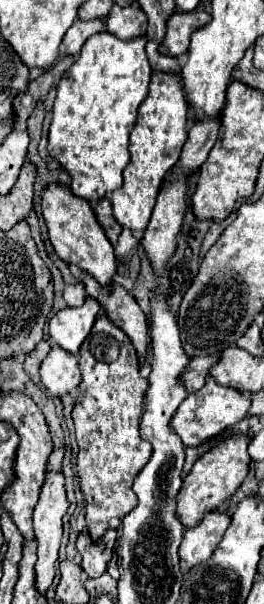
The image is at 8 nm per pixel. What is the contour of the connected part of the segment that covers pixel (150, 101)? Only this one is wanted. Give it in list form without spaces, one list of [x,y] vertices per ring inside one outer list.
[[[153,73],[149,95],[141,103],[139,119],[131,131],[131,139],[129,139],[131,163],[125,167],[123,187],[113,191],[111,195],[113,215],[119,221],[119,225],[123,225],[125,229],[131,231],[147,229],[163,177],[179,161],[183,143],[187,141],[185,113],[187,113],[187,101],[179,79],[167,73]]]

